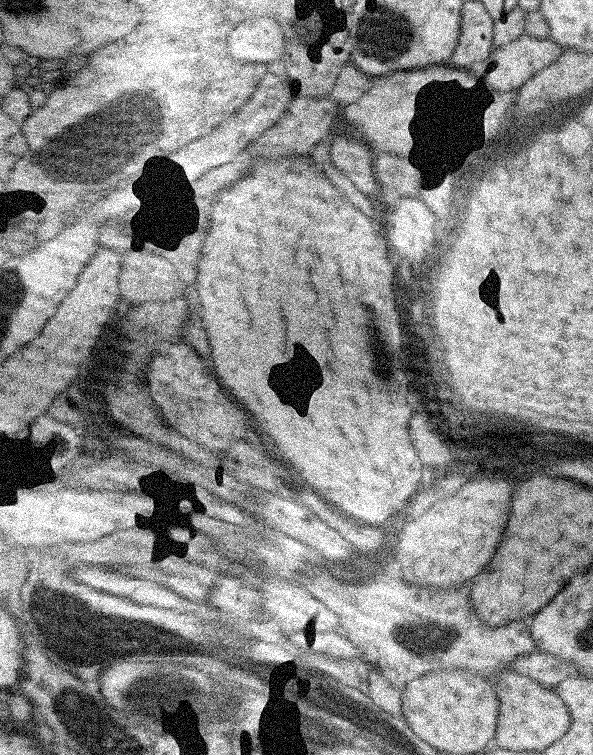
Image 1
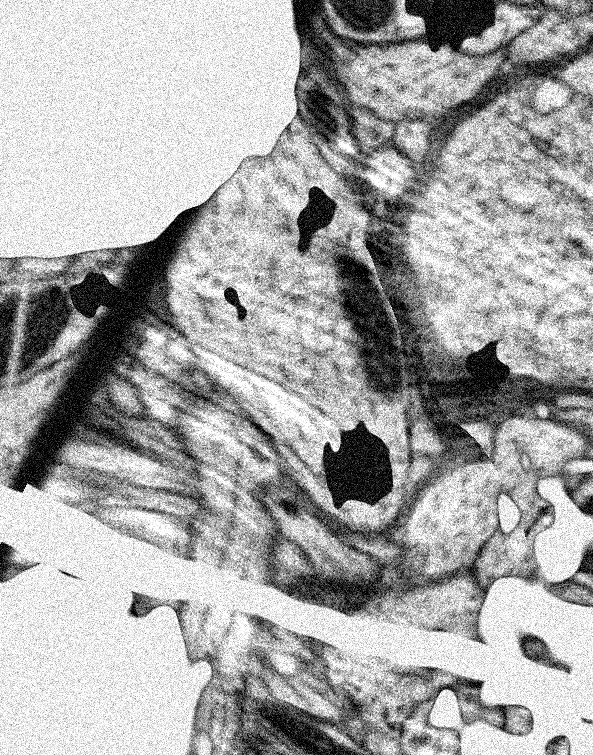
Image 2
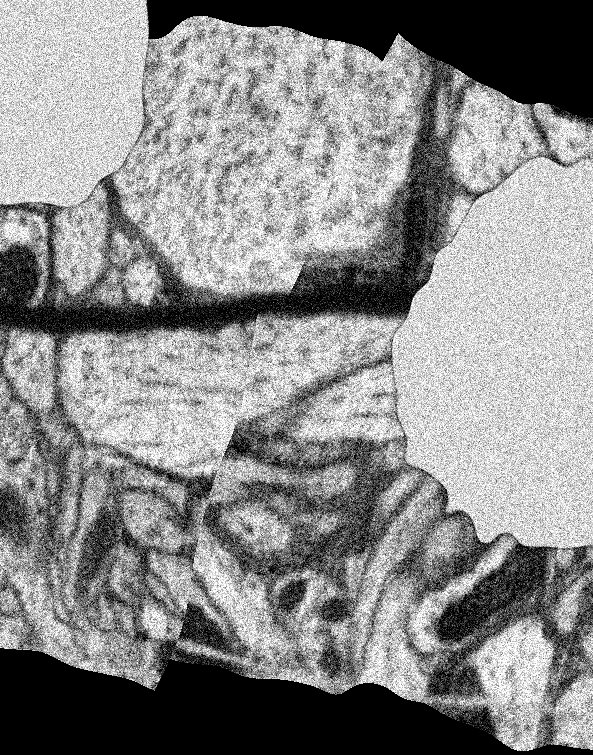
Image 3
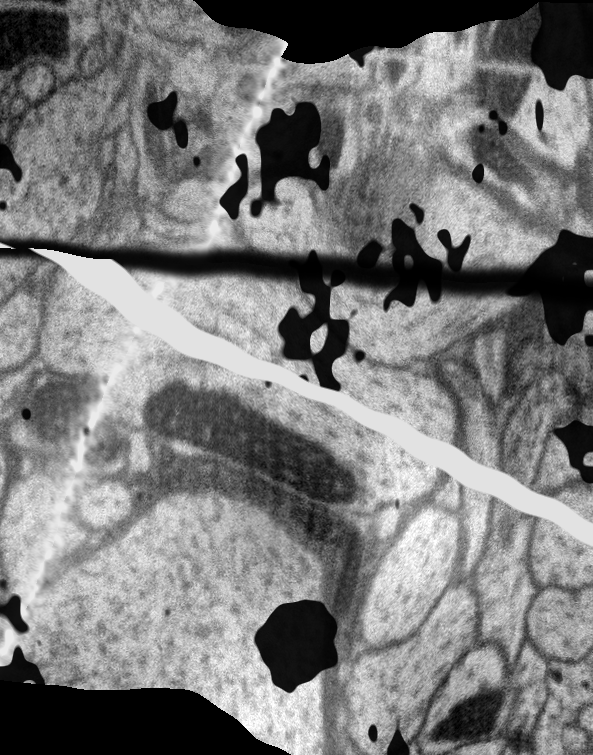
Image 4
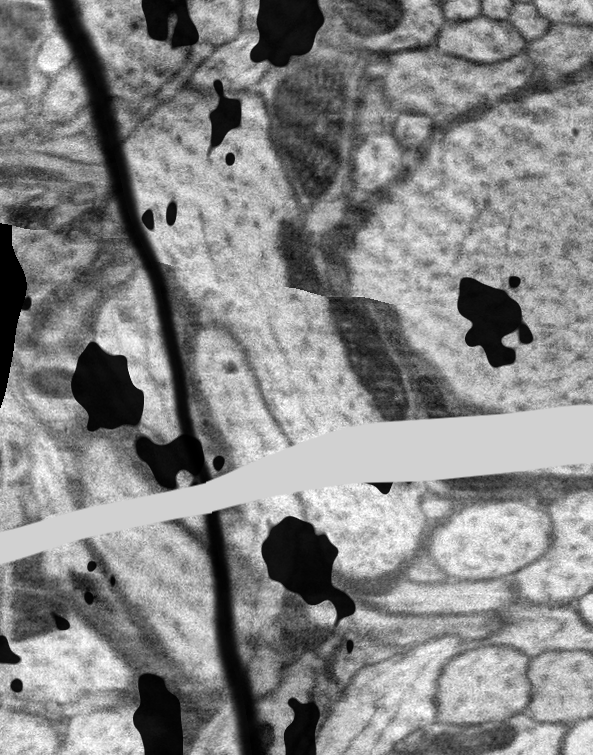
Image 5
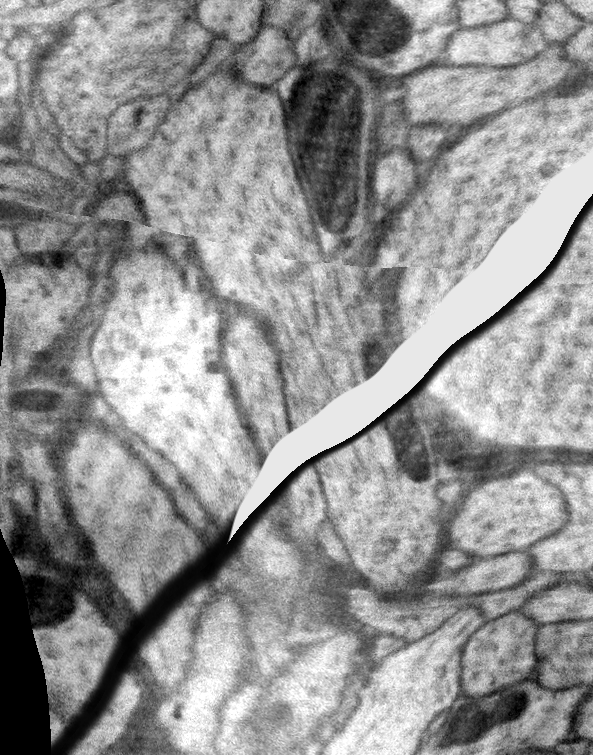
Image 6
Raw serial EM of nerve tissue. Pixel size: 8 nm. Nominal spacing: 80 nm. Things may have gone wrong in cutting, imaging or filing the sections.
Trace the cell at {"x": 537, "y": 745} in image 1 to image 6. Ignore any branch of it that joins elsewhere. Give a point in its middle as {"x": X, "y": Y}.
{"x": 576, "y": 653}

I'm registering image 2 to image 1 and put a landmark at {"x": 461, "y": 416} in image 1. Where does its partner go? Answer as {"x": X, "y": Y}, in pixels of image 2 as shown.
{"x": 438, "y": 357}

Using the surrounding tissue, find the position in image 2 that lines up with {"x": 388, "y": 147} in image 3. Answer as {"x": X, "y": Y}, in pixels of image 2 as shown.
{"x": 529, "y": 355}

